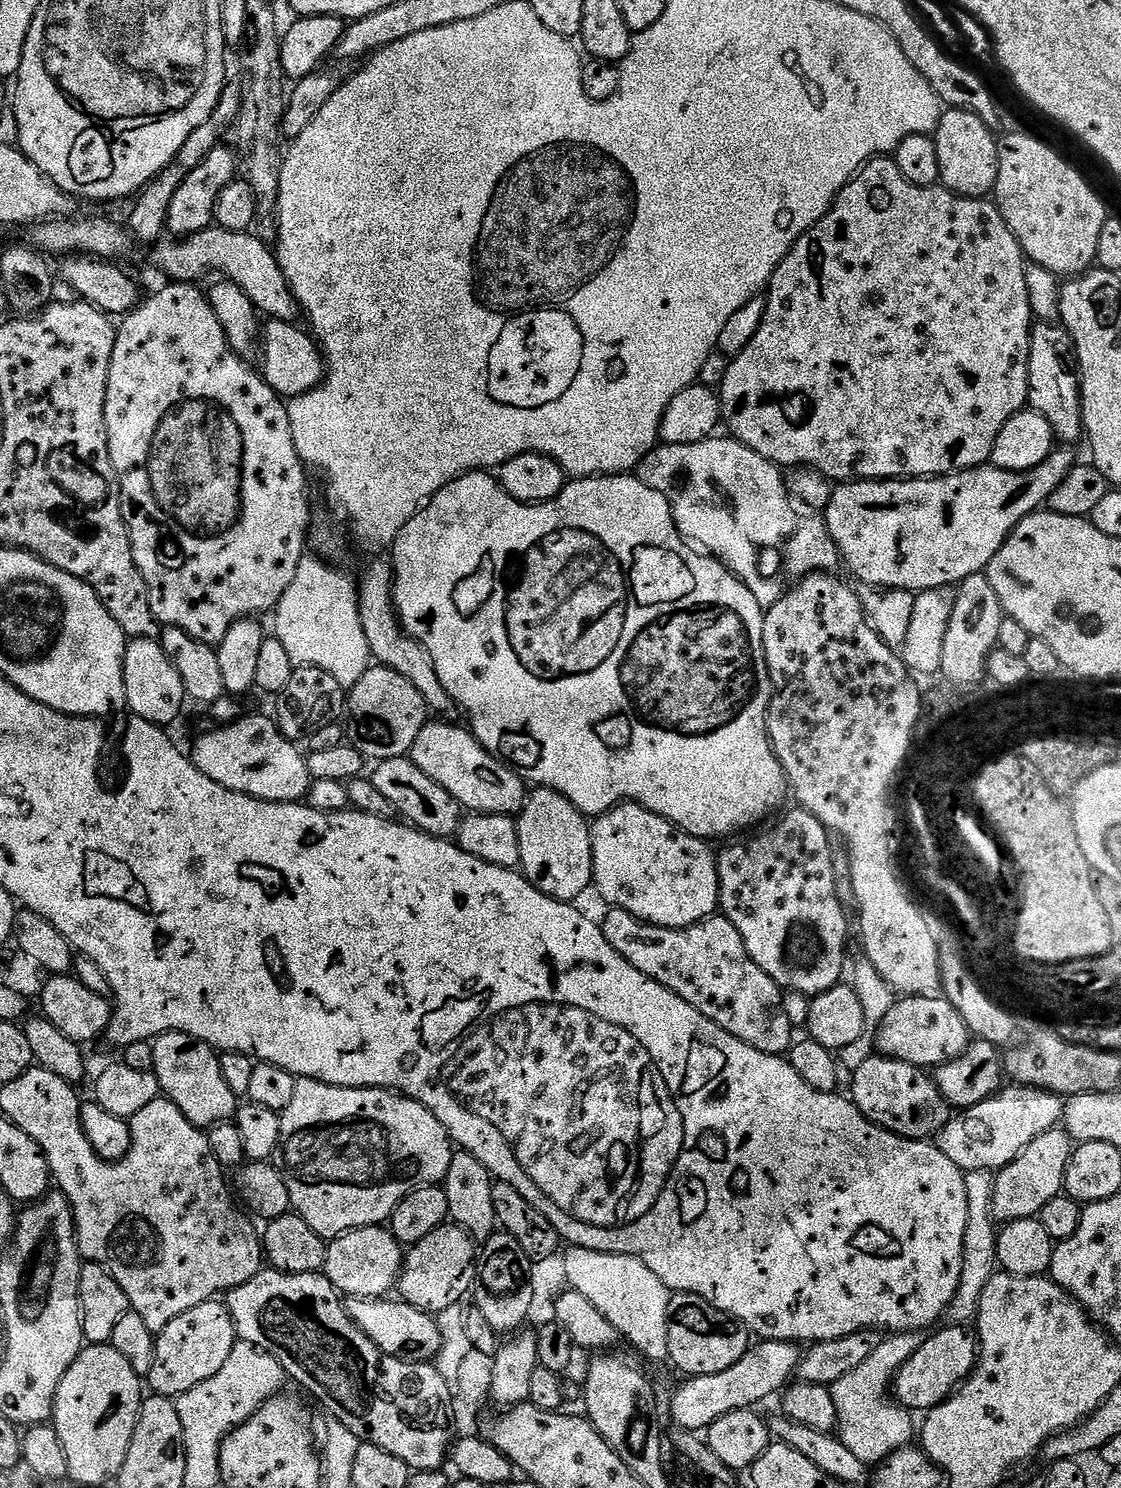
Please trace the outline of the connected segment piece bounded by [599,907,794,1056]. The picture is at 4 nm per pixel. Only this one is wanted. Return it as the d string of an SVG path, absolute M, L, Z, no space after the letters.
M609 907L607 911L604 920L599 921L600 929L604 931L606 942L610 942L610 946L614 946L614 950L618 950L618 954L622 954L622 958L634 966L634 970L642 970L646 978L666 986L666 990L678 994L682 1002L690 1002L698 1014L706 1014L710 1022L722 1026L726 1034L734 1034L734 1038L746 1042L746 1046L754 1046L754 1050L771 1056L784 1056L792 1047L794 1029L783 1005L784 992L774 982L774 978L762 970L762 966L752 961L742 934L738 934L736 927L724 915L710 916L689 928L663 928L636 920L621 908Z

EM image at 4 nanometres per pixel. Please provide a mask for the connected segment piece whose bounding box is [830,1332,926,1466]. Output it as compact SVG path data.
M898 1332L885 1335L876 1349L870 1353L870 1358L866 1358L866 1362L862 1362L862 1366L850 1370L850 1374L842 1374L842 1378L838 1378L838 1382L830 1385L834 1398L834 1410L837 1411L835 1431L838 1433L840 1441L856 1457L862 1458L862 1462L866 1465L879 1466L900 1448L909 1447L913 1443L913 1413L897 1403L890 1391L890 1385L895 1381L897 1370L914 1354L918 1354L918 1346L922 1346L924 1339L926 1339L924 1332Z

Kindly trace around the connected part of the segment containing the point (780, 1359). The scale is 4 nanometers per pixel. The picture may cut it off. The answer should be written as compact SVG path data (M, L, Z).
M760 1340L753 1343L746 1354L742 1354L742 1358L738 1358L738 1362L730 1366L730 1370L685 1379L670 1402L670 1412L674 1420L672 1422L679 1428L700 1432L723 1414L739 1408L760 1406L756 1404L770 1399L775 1392L776 1395L783 1393L789 1387L800 1367L801 1355L801 1345L791 1340Z

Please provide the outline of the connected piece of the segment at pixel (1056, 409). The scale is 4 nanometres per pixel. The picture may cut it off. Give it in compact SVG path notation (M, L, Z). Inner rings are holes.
M1056 322L1033 323L1028 355L1028 404L1031 411L1042 414L1042 418L1050 422L1053 437L1068 446L1075 445L1075 440L1081 439L1084 430L1080 377L1069 360L1073 352L1072 336L1067 328Z

